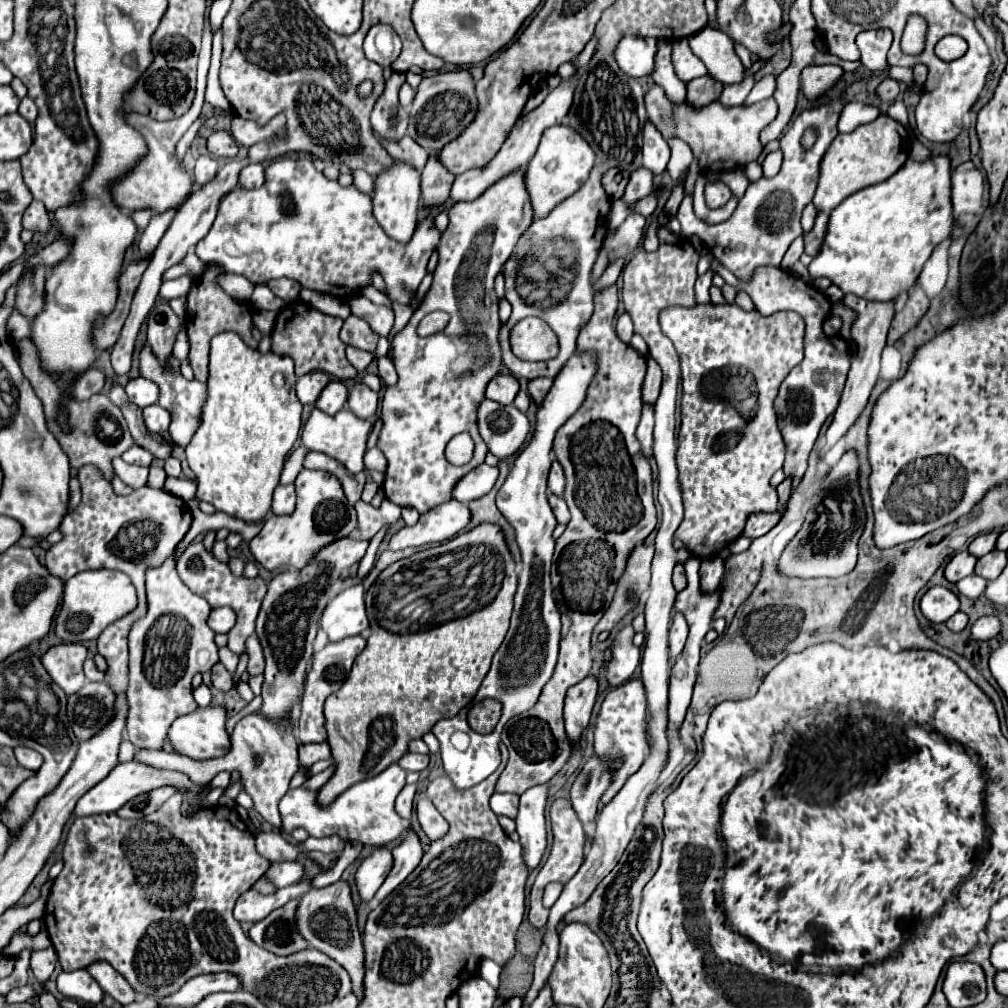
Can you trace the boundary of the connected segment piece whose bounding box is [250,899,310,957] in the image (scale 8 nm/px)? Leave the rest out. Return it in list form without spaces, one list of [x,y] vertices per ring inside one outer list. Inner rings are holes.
[[[292,899],[284,907],[274,909],[262,921],[254,923],[250,927],[250,939],[256,945],[260,945],[276,955],[284,955],[284,957],[290,953],[308,949],[310,947],[308,941],[300,935],[300,931],[296,927],[298,903],[300,903],[300,899]],[[292,919],[294,919],[294,929],[292,929]]]

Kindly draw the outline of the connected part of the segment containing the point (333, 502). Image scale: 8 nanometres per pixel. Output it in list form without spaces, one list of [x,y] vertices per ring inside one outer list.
[[[302,469],[296,477],[296,495],[298,501],[294,513],[268,515],[262,531],[250,541],[250,553],[268,571],[290,567],[304,569],[322,547],[348,537],[358,527],[356,511],[348,503],[340,481],[332,473]]]

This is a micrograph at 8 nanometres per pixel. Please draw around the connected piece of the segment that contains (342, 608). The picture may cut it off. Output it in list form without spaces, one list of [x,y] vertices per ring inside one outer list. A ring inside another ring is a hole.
[[[352,585],[336,595],[324,609],[320,627],[330,641],[360,635],[364,629],[368,629],[362,585]]]

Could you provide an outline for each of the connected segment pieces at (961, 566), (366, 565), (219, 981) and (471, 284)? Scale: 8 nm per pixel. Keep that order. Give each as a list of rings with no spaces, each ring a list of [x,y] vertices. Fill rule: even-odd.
[[[962,551],[962,553],[954,555],[952,561],[950,561],[950,563],[946,565],[946,569],[944,569],[946,579],[952,581],[952,583],[958,583],[960,579],[972,575],[976,561],[978,561],[978,559],[976,559],[974,555],[970,555],[968,551]]]
[[[390,524],[384,525],[381,530],[369,541],[366,554],[359,562],[357,576],[360,579],[364,579],[364,577],[371,571],[372,567],[374,566],[377,548],[383,540],[389,525]]]
[[[214,973],[194,977],[184,985],[184,989],[176,991],[172,997],[160,999],[162,1007],[194,1007],[204,997],[220,991],[238,991],[242,989],[242,981],[236,973]]]
[[[518,167],[490,185],[478,199],[452,205],[450,225],[438,245],[440,261],[434,271],[434,283],[406,327],[392,339],[392,361],[398,381],[384,393],[382,429],[376,447],[388,459],[382,483],[386,499],[400,507],[414,507],[418,513],[426,513],[450,501],[452,485],[464,473],[484,463],[488,453],[480,433],[476,433],[476,405],[484,399],[484,385],[500,371],[500,319],[494,277],[502,271],[516,241],[534,219],[524,179],[526,167]],[[488,229],[492,229],[490,237],[478,237]],[[432,311],[446,311],[450,323],[444,331],[422,339],[416,327]],[[394,411],[400,411],[400,417]],[[462,431],[472,435],[478,455],[472,455],[466,465],[454,467],[446,461],[444,449]]]

